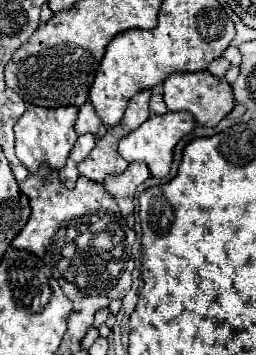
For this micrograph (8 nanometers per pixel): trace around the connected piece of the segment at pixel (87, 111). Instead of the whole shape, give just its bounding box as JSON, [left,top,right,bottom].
[75,103,107,137]

